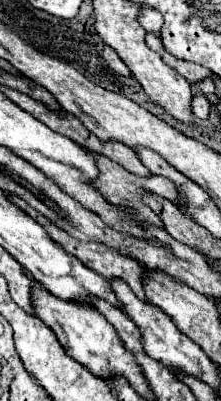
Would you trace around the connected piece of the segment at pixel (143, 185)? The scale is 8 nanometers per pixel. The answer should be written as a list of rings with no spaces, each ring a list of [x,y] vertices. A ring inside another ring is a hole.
[[[87,150],[87,154],[91,154],[91,156],[95,158],[97,168],[99,168],[99,176],[93,180],[93,186],[107,198],[107,202],[119,204],[119,206],[125,206],[125,208],[137,212],[143,220],[147,220],[147,222],[153,224],[153,226],[163,226],[163,222],[159,220],[159,216],[157,216],[149,206],[143,204],[143,190],[155,192],[155,194],[159,194],[159,196],[165,196],[165,198],[169,198],[169,200],[173,200],[173,202],[177,204],[177,190],[175,190],[175,184],[173,184],[171,180],[167,180],[167,178],[163,178],[163,176],[141,178],[141,176],[135,176],[135,174],[123,170],[123,166],[119,166],[117,162],[111,162],[109,158],[103,158],[101,154],[93,154],[93,152],[89,152],[89,150]]]

